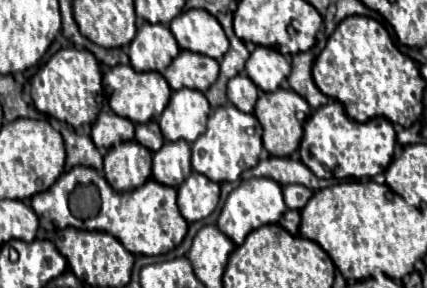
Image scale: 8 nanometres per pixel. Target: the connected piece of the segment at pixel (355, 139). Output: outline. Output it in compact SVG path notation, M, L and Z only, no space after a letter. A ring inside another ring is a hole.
M329 102L315 110L305 122L305 134L299 146L301 162L317 178L373 178L387 170L395 150L395 130L387 118L355 122L347 118L339 102Z

